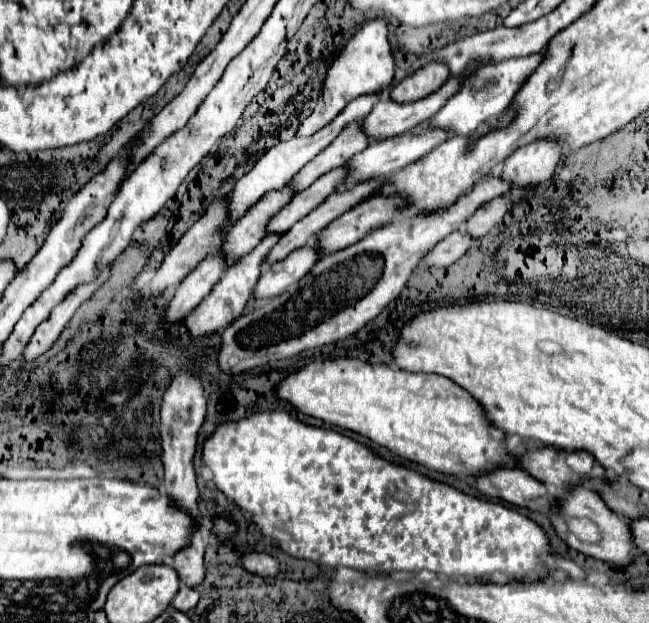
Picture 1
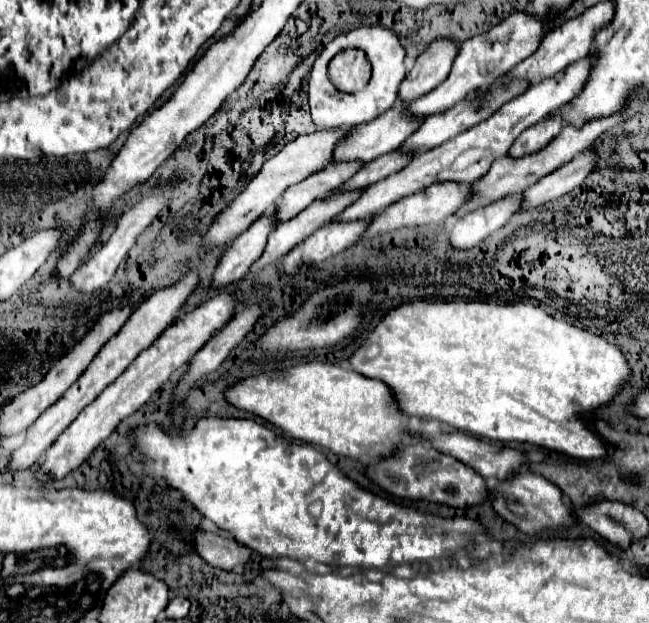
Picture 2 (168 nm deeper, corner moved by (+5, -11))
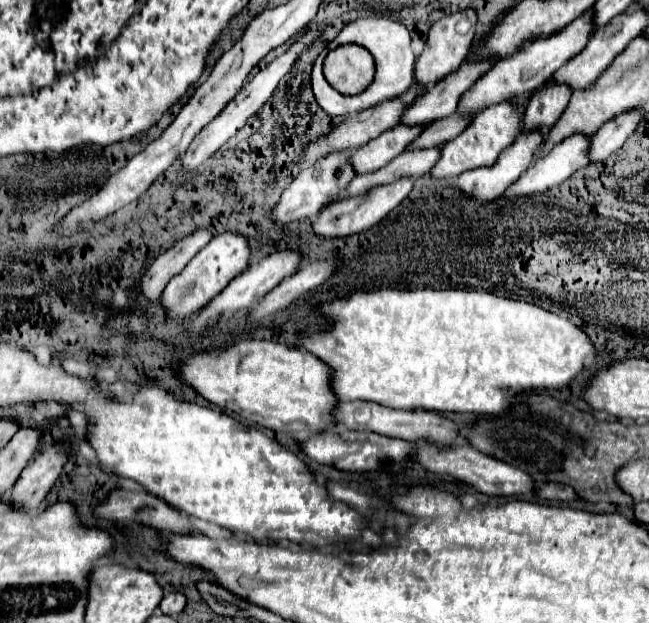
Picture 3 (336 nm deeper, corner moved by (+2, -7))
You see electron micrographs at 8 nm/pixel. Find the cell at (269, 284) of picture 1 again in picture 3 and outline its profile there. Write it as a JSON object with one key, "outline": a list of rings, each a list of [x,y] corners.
{"outline":[[[399,178],[391,184],[373,186],[365,196],[337,200],[335,204],[331,204],[331,206],[323,208],[323,212],[319,212],[317,220],[313,222],[313,230],[323,238],[345,238],[345,236],[363,232],[363,230],[375,226],[377,222],[381,222],[395,206],[399,206],[403,202],[403,198],[407,198],[411,188],[413,188],[413,178]]]}

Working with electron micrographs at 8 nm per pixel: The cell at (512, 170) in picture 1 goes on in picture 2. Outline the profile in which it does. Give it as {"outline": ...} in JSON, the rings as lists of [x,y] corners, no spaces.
{"outline":[[[558,114],[544,118],[540,124],[522,132],[522,136],[512,144],[508,156],[510,158],[524,158],[524,156],[540,152],[560,134],[560,128],[562,128],[562,120]]]}

